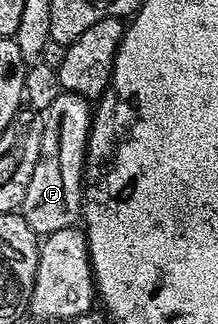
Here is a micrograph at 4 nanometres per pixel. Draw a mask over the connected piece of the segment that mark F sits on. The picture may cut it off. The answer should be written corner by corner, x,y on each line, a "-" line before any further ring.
62,90
55,102
43,112
43,142
39,142
39,162
35,162
35,174
27,182
27,194
19,209
25,217
27,226
44,238
55,234
55,230
72,228
78,223
83,212
83,177
87,163
87,145
89,143
89,125
91,123
91,104
85,97

